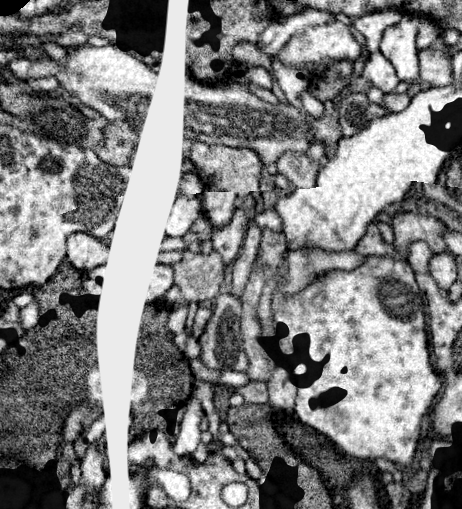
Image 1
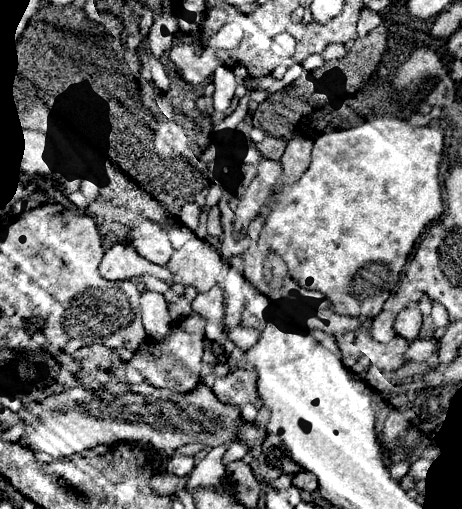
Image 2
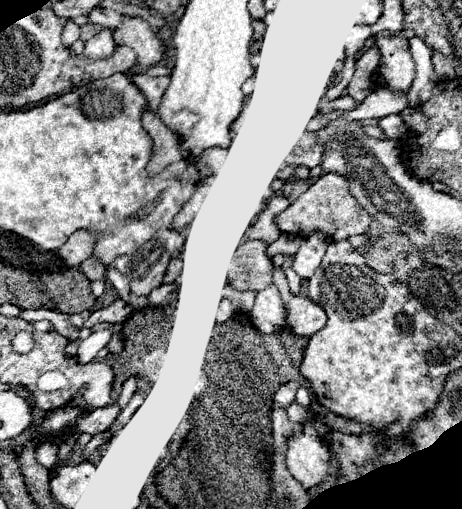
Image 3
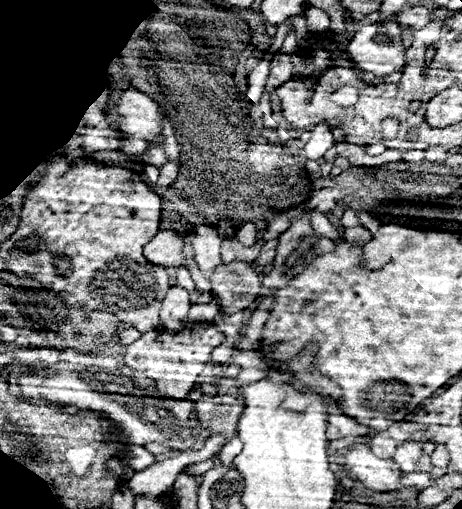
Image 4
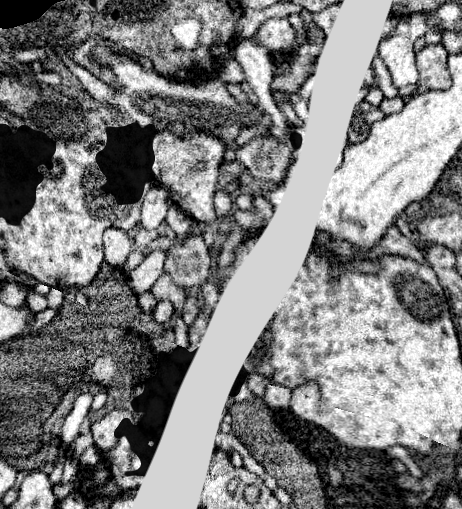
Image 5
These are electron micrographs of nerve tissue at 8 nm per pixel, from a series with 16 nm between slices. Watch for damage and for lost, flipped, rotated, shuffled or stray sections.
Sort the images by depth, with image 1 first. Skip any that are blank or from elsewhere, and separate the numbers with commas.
1, 2, 3, 4, 5

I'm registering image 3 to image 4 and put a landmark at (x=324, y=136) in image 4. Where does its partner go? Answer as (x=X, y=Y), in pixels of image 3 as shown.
(x=85, y=350)

